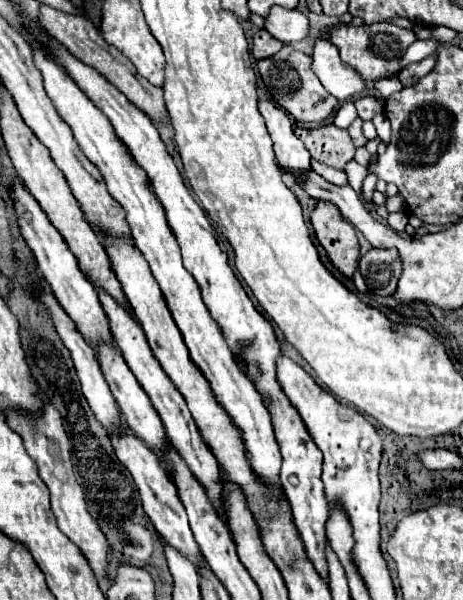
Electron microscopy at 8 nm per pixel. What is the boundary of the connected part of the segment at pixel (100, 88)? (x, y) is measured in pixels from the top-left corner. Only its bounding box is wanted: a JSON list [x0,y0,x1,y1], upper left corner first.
[50,38,328,583]

